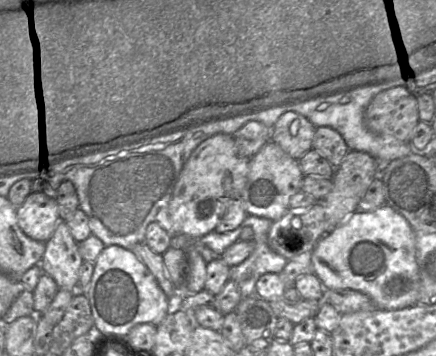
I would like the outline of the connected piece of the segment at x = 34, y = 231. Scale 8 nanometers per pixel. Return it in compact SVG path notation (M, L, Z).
M30 192L16 208L17 223L29 238L46 242L61 221L55 198L41 192Z

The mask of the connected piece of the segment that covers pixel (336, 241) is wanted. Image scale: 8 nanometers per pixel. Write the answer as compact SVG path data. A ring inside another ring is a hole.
M386 203L372 212L356 211L344 222L338 225L332 232L326 233L315 245L311 252L311 264L313 274L321 281L323 287L331 290L351 289L367 295L377 308L384 310L398 310L414 306L419 301L420 276L416 260L416 233L408 221Z

